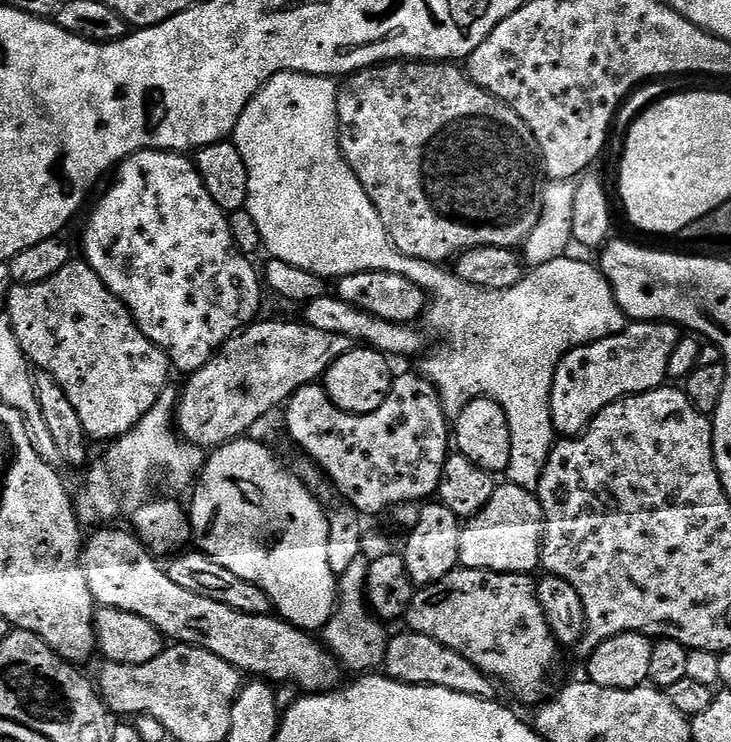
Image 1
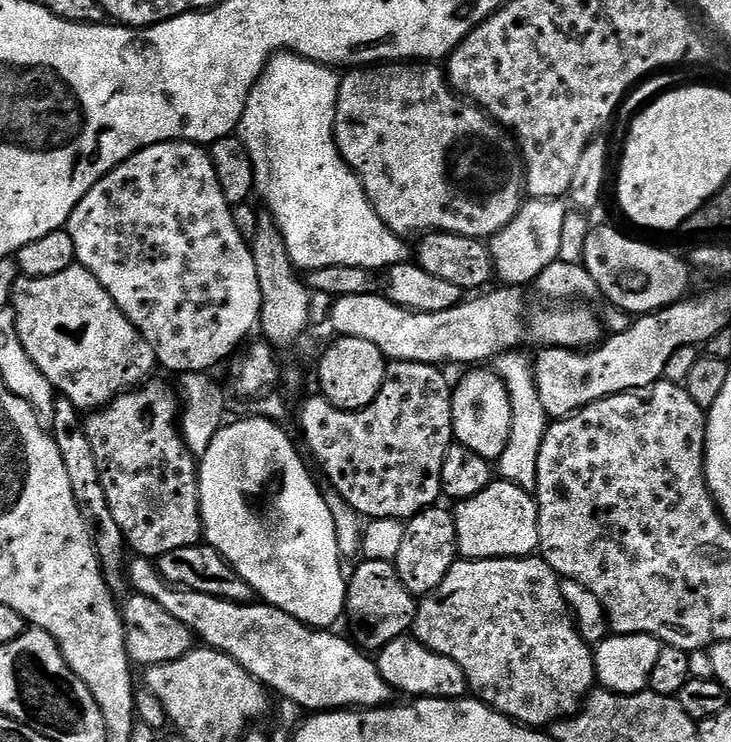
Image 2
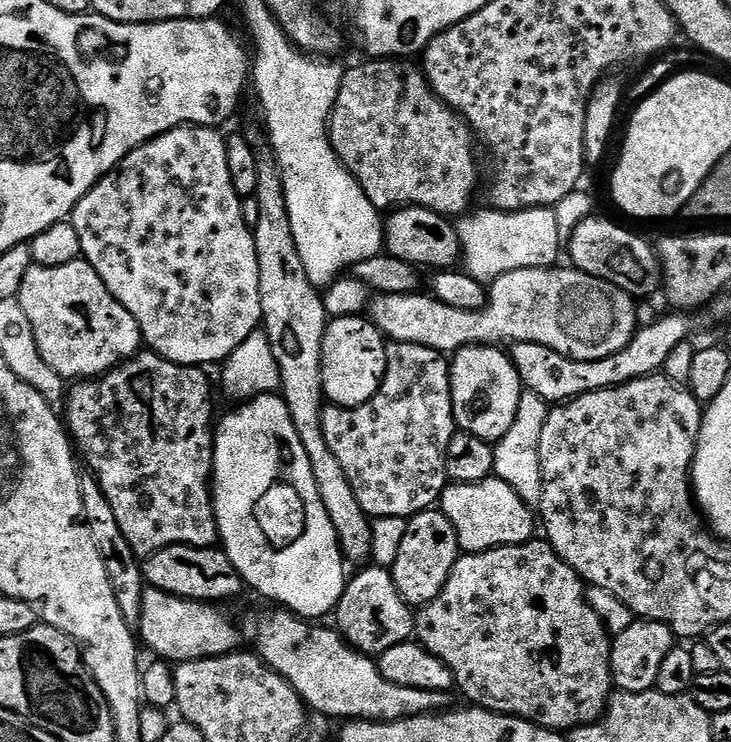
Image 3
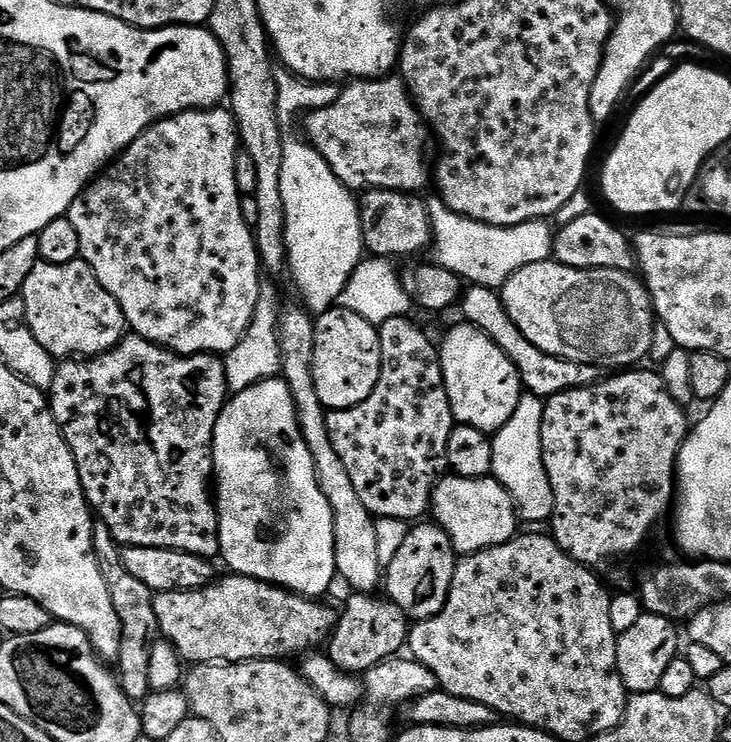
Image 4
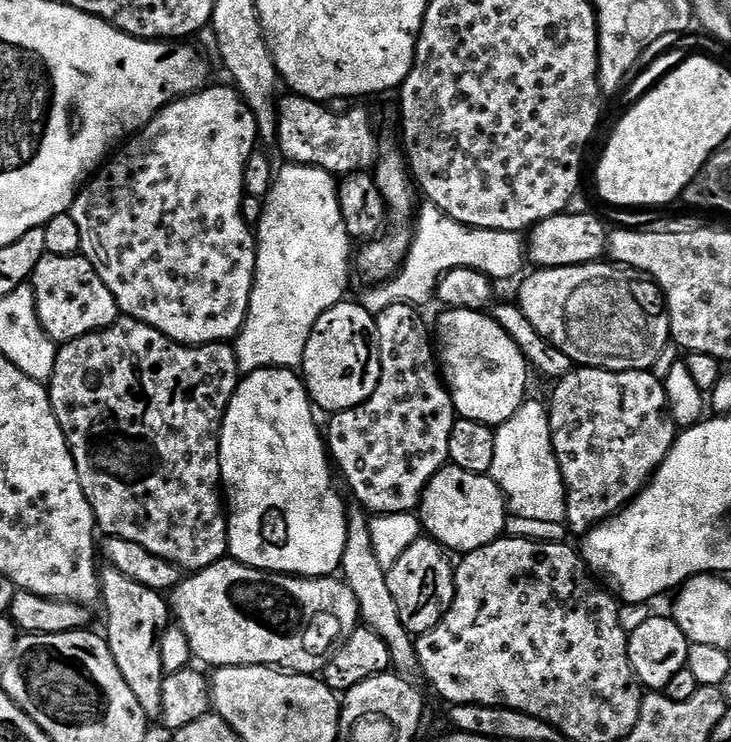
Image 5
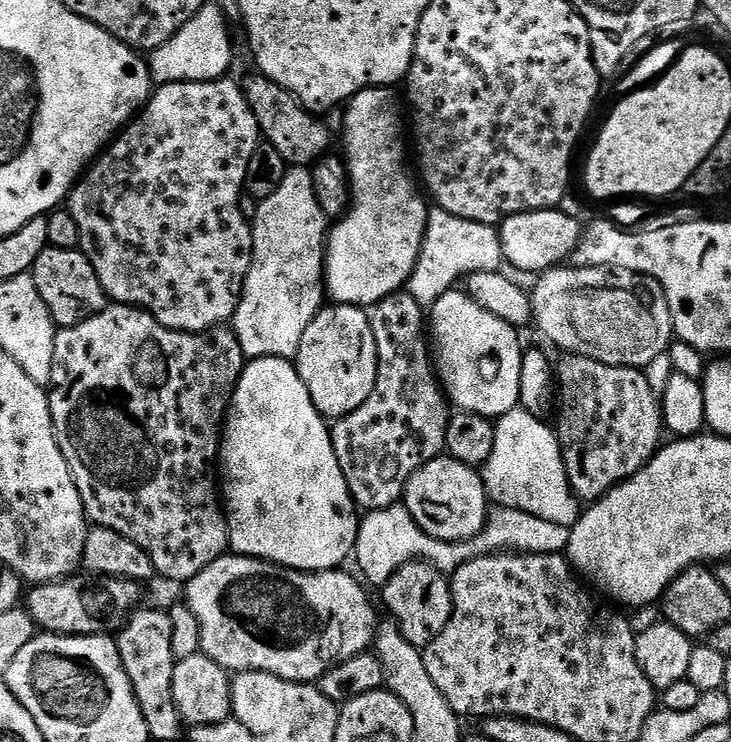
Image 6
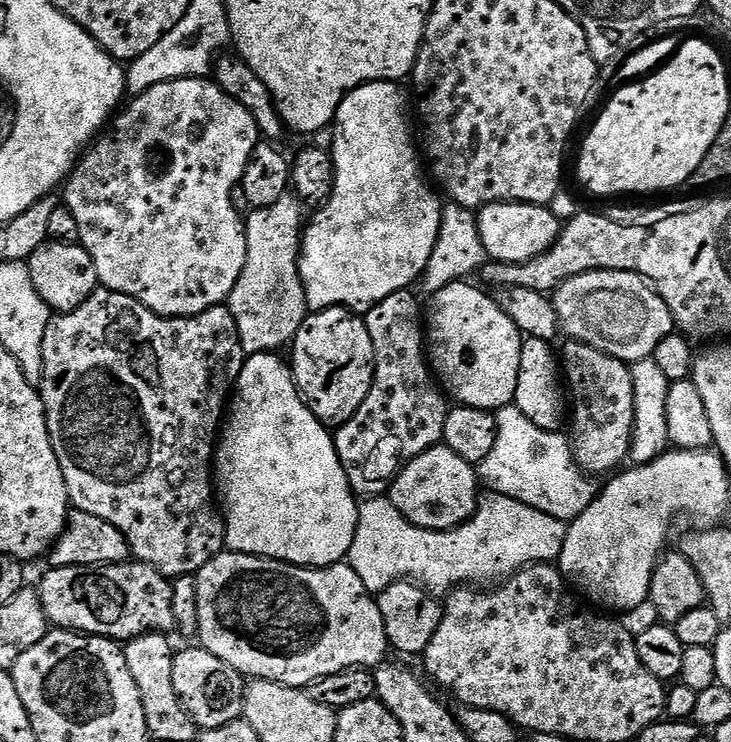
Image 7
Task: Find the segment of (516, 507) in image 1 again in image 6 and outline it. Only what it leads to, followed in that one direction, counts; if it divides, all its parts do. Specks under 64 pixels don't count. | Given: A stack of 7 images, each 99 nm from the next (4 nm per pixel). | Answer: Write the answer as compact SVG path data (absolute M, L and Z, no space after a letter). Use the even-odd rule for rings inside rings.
M441 454L430 462L426 462L410 477L404 487L403 506L412 516L413 524L417 524L427 536L435 540L469 540L474 538L484 528L490 511L488 492L484 488L484 477L479 471L462 462L458 462L453 456Z

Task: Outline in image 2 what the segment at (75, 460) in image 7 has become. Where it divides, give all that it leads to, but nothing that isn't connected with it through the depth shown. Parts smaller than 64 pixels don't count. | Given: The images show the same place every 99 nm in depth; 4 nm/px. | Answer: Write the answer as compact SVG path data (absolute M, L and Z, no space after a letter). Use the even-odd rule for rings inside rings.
M155 380L123 392L99 410L89 411L84 421L86 438L90 438L94 459L98 461L98 474L102 474L102 490L106 490L106 502L110 502L110 514L118 522L118 530L122 530L125 545L131 551L133 548L140 558L159 558L170 554L170 550L195 548L204 535L204 524L200 521L198 460L188 449L178 427L178 396L162 381Z

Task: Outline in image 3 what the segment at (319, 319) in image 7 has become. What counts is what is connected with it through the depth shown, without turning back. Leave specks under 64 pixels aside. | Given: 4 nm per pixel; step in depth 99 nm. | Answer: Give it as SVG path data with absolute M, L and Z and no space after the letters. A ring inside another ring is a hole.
M359 315L329 319L322 338L322 386L324 395L335 407L357 408L366 403L380 389L387 370L387 350L384 333L369 319Z

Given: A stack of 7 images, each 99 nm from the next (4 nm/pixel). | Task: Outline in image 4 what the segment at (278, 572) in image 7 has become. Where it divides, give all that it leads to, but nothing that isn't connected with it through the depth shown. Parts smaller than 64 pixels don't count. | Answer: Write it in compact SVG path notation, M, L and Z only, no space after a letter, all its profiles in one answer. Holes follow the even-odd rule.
M221 575L201 592L158 592L152 597L154 614L158 618L160 636L176 648L189 665L237 664L243 660L282 660L295 652L307 653L331 637L338 619L337 609L327 608L319 599L297 596L276 584L255 580L249 576Z

